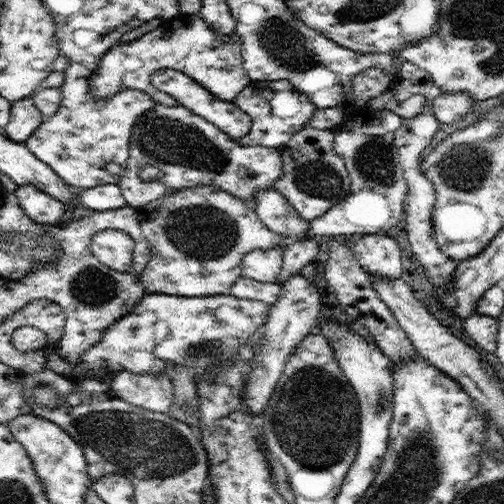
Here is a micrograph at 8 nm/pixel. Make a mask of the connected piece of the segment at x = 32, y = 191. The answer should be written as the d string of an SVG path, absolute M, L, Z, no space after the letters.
M18 185L16 196L22 210L32 220L43 225L62 223L61 218L65 212L65 204L52 195L32 185Z

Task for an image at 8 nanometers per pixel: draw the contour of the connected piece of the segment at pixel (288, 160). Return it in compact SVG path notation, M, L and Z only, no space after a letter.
M306 125L278 150L282 156L283 171L273 187L290 201L302 218L309 221L322 217L328 209L350 195L350 176L343 159L334 152L334 133L331 129Z

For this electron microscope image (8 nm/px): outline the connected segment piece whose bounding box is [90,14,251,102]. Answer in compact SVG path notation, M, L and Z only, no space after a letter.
M198 14L179 15L172 20L165 20L138 39L110 47L102 57L100 66L90 76L90 87L95 98L109 98L120 90L128 89L150 94L154 92L150 80L152 73L165 68L187 74L212 97L233 102L251 81L242 68L242 61L242 44L236 32L225 41L214 34L214 30Z

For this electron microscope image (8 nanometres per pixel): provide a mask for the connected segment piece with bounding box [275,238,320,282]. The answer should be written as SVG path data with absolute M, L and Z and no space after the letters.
M314 238L291 241L283 252L283 264L275 282L286 281L292 273L302 272L302 267L318 256L318 241Z

